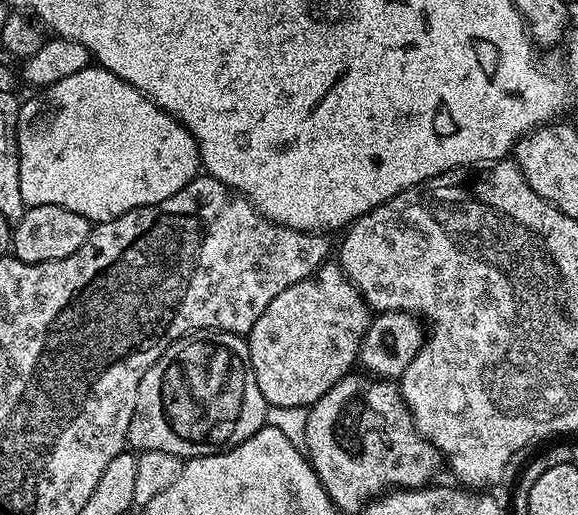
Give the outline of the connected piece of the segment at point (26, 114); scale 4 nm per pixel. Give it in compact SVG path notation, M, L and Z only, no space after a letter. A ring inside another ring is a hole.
M89 66L78 70L78 74L70 74L70 78L62 78L32 95L36 96L30 97L25 104L21 103L16 114L16 152L20 156L20 189L22 202L29 208L62 206L66 210L74 210L74 214L82 214L91 220L93 225L105 224L130 210L157 204L178 194L178 190L185 188L191 180L195 180L201 171L200 145L188 133L186 126L179 124L170 113L162 111L149 96L143 96L138 89L130 86L120 76L115 76L110 70Z

